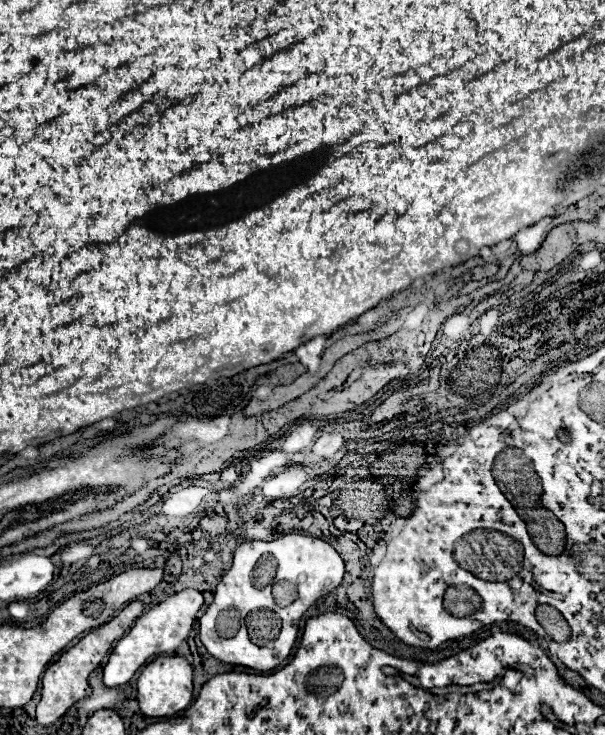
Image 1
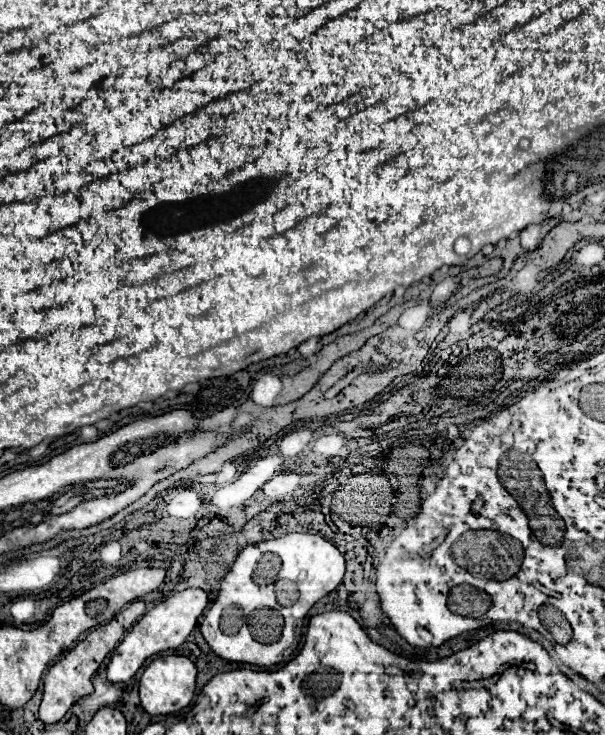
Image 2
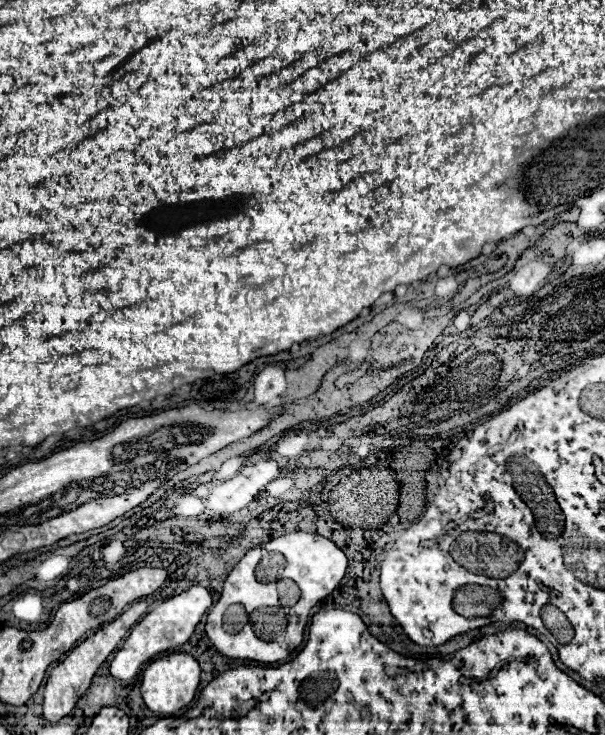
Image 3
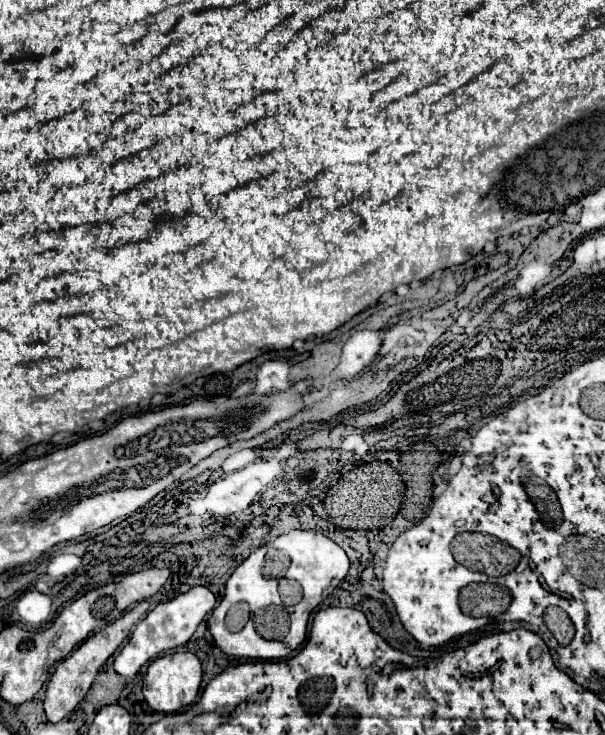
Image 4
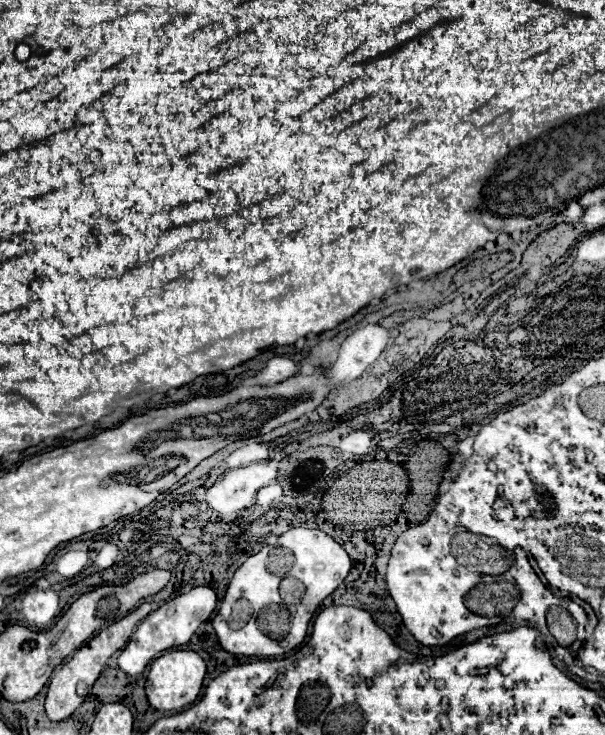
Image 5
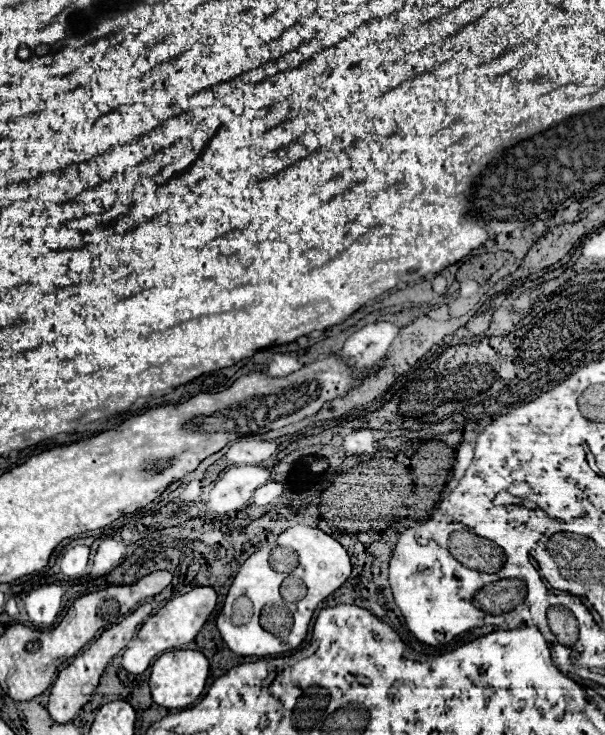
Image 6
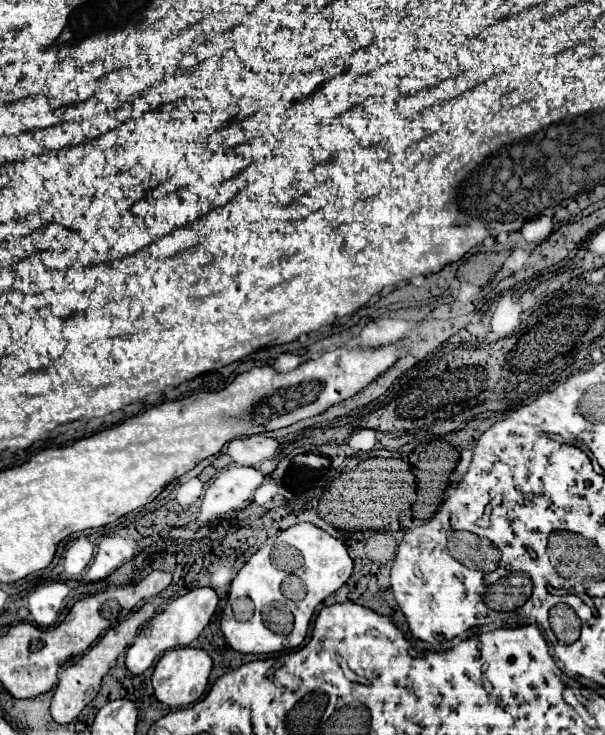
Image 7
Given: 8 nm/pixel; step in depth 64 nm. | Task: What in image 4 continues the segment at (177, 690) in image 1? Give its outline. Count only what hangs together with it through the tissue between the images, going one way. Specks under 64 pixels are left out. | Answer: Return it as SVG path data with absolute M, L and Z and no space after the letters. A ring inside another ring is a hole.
M190 652L170 654L170 656L154 660L148 666L148 672L142 682L142 692L144 692L144 698L152 710L176 712L182 706L188 706L196 700L198 690L200 690L200 682L202 682L202 664L194 654L190 654Z

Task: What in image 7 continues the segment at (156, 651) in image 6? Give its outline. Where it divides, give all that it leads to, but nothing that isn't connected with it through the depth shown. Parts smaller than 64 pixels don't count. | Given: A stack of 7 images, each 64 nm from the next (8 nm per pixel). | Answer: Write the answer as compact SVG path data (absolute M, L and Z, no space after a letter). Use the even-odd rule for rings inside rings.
M196 588L184 596L174 598L172 602L168 602L164 612L160 612L148 620L148 624L140 630L136 642L126 650L126 668L132 674L142 674L144 670L148 670L154 664L156 658L160 658L170 648L188 646L208 626L216 608L218 608L218 596L212 588Z

